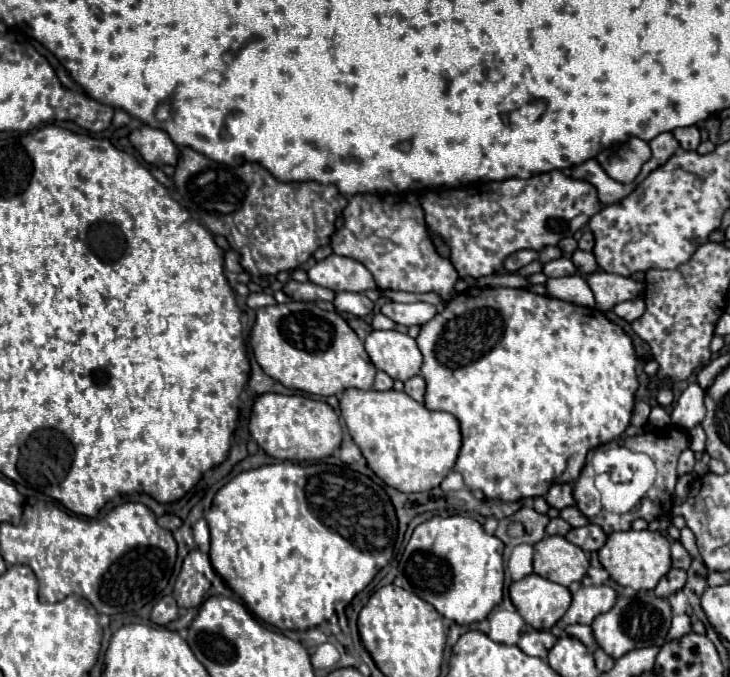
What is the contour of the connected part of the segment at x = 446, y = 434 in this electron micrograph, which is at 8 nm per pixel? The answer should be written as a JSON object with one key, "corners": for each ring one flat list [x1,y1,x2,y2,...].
{"corners":[[345,390,339,398,341,416,369,468,399,492,425,492,441,484,453,470,461,448,459,422,449,412,431,412,405,392]]}

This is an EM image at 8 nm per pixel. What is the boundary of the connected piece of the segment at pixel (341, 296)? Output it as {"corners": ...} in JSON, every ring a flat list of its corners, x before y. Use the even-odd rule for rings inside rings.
{"corners":[[339,292,333,304,337,312,347,312,359,318,365,318,373,310,373,302,365,294,357,294,357,292]]}

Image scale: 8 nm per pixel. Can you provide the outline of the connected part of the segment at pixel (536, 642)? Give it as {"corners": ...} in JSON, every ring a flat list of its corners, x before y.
{"corners":[[527,630,517,646,529,654,529,656,537,656,537,658,543,658,547,660,547,654,551,650,551,646,557,642,557,638,551,634,551,632,541,632,541,630]]}

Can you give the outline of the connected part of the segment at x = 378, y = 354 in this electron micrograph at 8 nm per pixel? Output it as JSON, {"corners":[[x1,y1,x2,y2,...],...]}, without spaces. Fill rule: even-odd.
{"corners":[[373,330,367,338,365,338,365,350,371,358,371,362,375,364,377,370,383,370,385,374,389,374,393,380,409,380,411,376,419,374,421,370,421,352,415,344,415,340,409,334,401,334,397,330]]}

